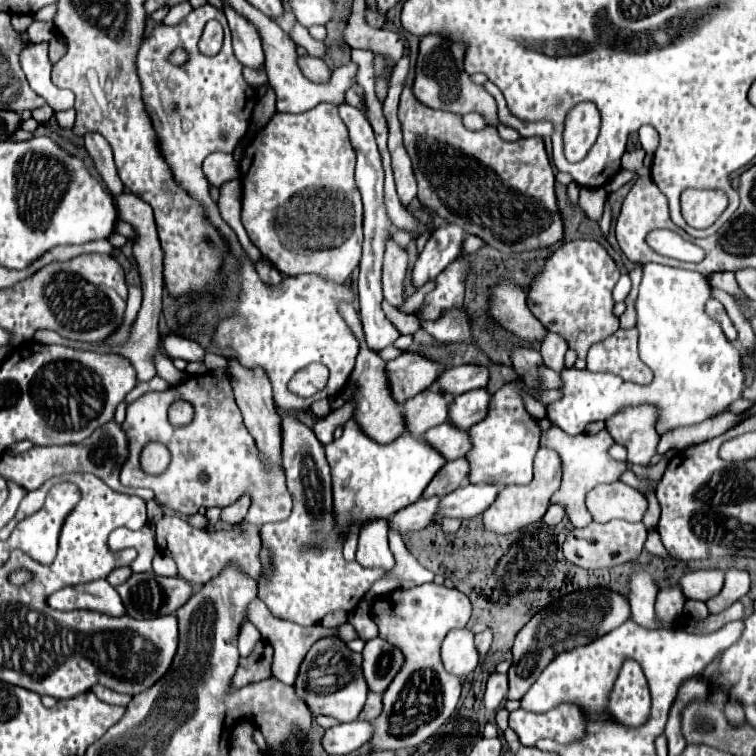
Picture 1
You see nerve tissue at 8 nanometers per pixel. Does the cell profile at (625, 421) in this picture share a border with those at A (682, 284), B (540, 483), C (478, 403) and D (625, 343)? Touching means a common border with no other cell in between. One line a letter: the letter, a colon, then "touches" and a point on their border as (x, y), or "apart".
A: touches (638, 405)
B: apart
C: apart
D: apart

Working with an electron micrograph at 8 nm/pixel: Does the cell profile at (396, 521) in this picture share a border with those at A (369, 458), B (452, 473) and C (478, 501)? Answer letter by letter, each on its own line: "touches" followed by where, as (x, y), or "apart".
A: touches (405, 506)
B: touches (432, 495)
C: touches (438, 510)

